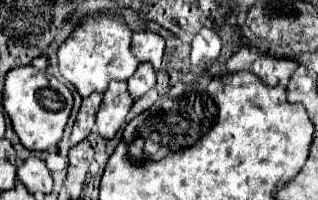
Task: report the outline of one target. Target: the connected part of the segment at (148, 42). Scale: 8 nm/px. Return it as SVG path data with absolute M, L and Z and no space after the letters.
M135 32L133 34L133 44L131 50L135 54L135 58L139 62L151 62L155 70L161 68L161 60L163 60L163 48L165 48L165 40L155 34L155 32Z

